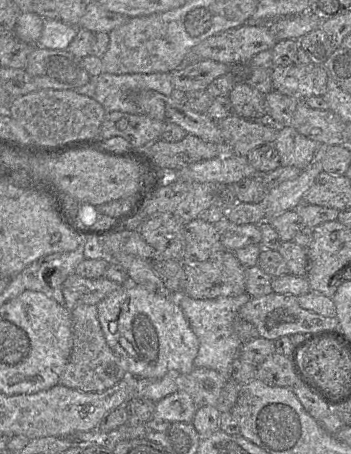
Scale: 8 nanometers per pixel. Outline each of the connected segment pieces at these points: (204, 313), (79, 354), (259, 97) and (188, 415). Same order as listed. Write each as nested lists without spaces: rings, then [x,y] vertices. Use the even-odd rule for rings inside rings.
[[[185,293],[173,295],[175,295],[176,303],[181,307],[191,329],[199,340],[199,349],[194,359],[194,367],[213,369],[226,379],[231,379],[232,363],[238,358],[243,344],[235,334],[233,324],[238,317],[239,309],[250,300],[249,294],[243,293],[234,297],[214,299],[194,299]]]
[[[77,305],[71,311],[73,346],[60,384],[83,392],[103,392],[128,375],[121,360],[109,347],[98,319],[96,305]]]
[[[235,84],[228,95],[233,106],[233,114],[245,119],[268,117],[265,95],[247,84]]]
[[[175,392],[156,402],[156,421],[191,423],[198,406],[185,392]]]

